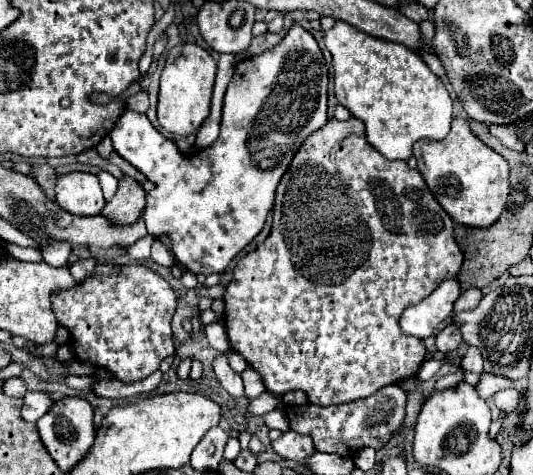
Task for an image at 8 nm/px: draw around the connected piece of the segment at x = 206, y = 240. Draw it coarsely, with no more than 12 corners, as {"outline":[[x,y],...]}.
{"outline":[[295,23],[237,63],[195,157],[125,109],[109,137],[155,185],[143,221],[195,275],[261,233],[325,123]]}

